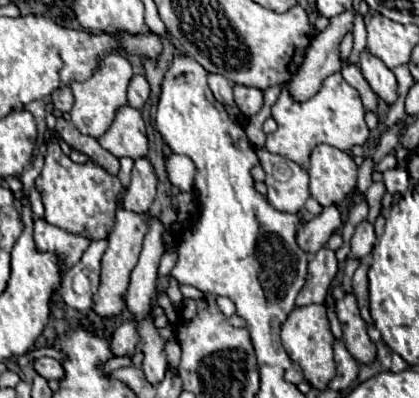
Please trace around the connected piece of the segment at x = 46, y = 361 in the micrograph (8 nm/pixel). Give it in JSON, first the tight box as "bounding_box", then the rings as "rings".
{"bounding_box":[33,357,63,381],"rings":[[[39,357],[39,359],[35,359],[33,367],[35,367],[35,371],[37,371],[41,377],[45,377],[45,379],[57,379],[57,381],[59,381],[59,379],[63,377],[63,367],[61,367],[61,363],[55,361],[55,359],[51,359],[51,357]]]}

